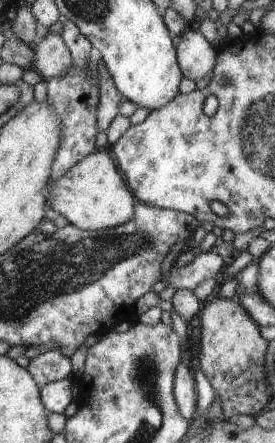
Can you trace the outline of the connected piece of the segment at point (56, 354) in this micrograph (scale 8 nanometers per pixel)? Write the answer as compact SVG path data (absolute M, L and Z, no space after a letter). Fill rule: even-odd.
M59 350L48 351L33 357L26 368L41 387L72 376L71 359Z

